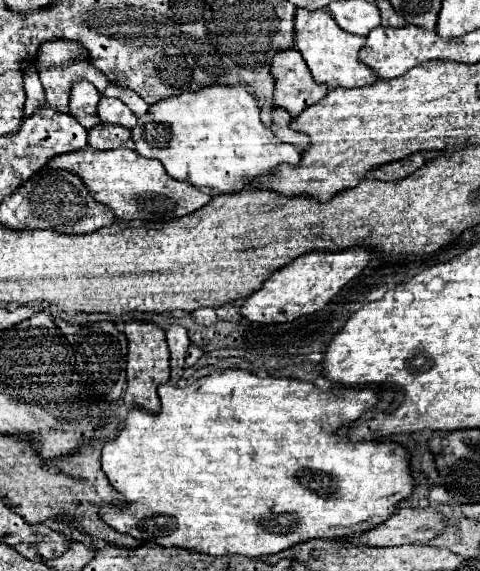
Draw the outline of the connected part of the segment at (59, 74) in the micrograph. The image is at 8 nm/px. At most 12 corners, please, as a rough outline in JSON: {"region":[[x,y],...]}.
{"region":[[88,60],[37,68],[47,104],[69,112],[73,82],[100,93],[110,83]]}

